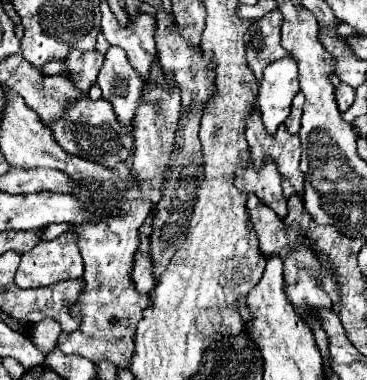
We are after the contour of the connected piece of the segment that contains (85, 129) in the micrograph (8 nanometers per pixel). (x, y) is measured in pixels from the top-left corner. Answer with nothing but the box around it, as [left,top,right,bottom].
[49,97,133,166]

